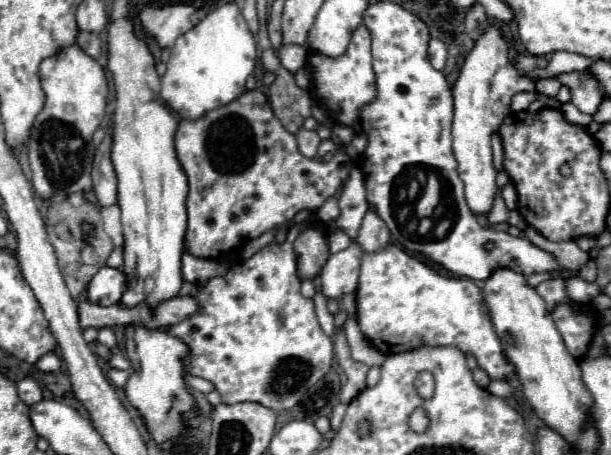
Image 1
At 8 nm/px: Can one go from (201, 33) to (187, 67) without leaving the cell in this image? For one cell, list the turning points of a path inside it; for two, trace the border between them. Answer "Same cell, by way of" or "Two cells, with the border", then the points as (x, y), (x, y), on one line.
Same cell, by way of (199, 50)

